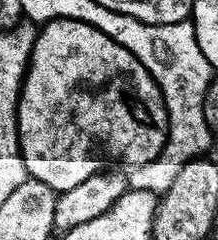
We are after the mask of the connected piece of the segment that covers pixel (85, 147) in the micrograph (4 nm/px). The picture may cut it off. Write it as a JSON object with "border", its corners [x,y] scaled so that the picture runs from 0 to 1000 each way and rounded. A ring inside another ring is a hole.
{"border":[[[220,83],[174,129],[156,138],[142,175],[142,238],[124,246],[124,304],[106,317],[106,363],[87,371],[87,471],[78,475],[87,621],[128,738],[206,763],[266,808],[298,792],[335,792],[335,775],[390,758],[390,742],[427,742],[427,725],[477,713],[486,683],[472,679],[486,667],[550,667],[555,679],[583,683],[564,692],[633,692],[716,667],[766,588],[766,446],[739,375],[711,354],[711,329],[693,321],[683,292],[665,292],[665,275],[647,275],[638,246],[592,208],[573,208],[573,192],[500,158],[500,142],[445,125],[445,108],[367,83]]]}

